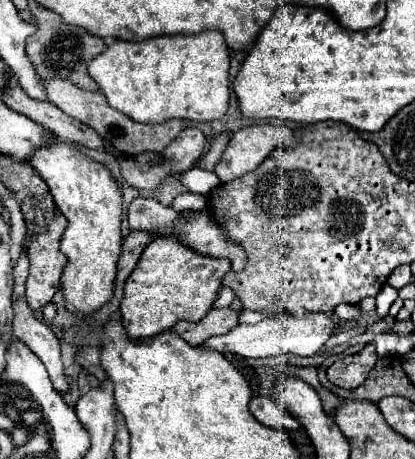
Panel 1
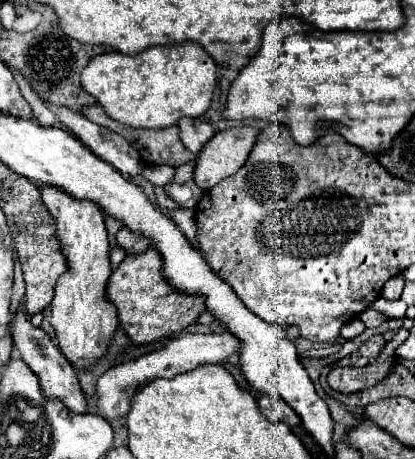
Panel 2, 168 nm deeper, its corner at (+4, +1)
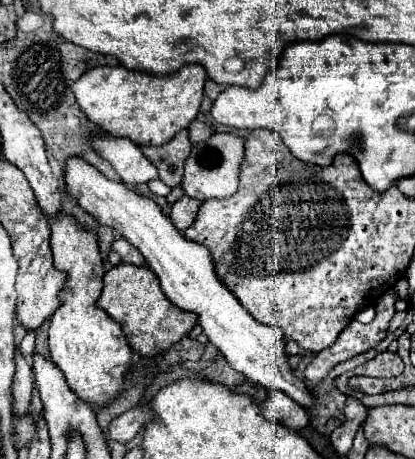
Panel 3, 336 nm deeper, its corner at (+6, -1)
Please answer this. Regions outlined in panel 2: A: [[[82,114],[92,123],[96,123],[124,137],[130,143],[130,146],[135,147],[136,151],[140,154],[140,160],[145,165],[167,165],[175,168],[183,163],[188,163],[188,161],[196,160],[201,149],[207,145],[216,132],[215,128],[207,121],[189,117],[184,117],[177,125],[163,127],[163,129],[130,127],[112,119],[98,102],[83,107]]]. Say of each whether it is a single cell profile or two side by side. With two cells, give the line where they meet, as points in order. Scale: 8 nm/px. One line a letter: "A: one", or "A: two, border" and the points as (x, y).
A: two, border (177, 125), (180, 142), (196, 156)

